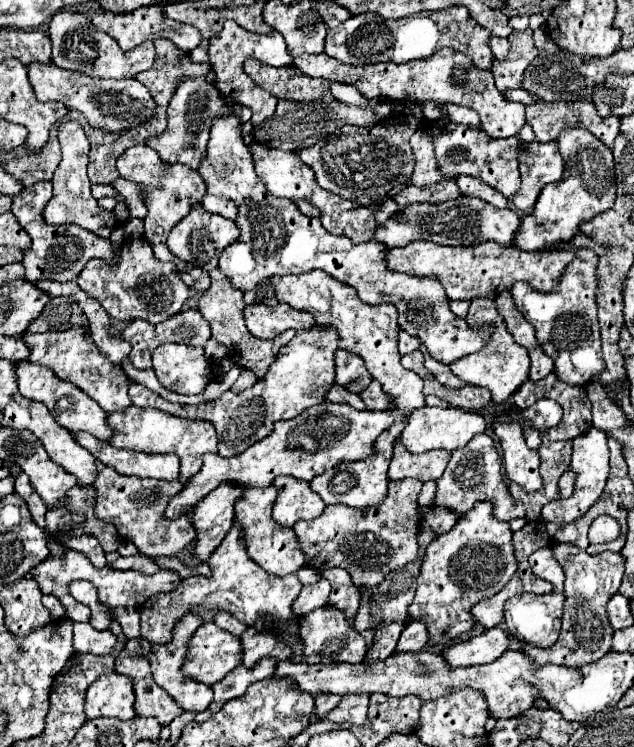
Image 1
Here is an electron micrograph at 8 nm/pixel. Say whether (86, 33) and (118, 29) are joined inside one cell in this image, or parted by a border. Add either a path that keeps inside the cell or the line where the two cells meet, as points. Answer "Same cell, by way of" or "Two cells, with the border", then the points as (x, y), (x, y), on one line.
Two cells, with the border (90, 19), (98, 30), (109, 34), (116, 40), (118, 46), (125, 51), (133, 50), (144, 42), (153, 41)

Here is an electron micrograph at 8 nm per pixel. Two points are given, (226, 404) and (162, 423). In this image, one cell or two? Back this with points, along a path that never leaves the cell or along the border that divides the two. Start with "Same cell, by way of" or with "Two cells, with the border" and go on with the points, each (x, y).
Two cells, with the border (133, 405), (140, 408), (155, 408), (170, 414), (170, 416), (177, 416), (184, 420), (208, 421), (216, 429), (219, 453)

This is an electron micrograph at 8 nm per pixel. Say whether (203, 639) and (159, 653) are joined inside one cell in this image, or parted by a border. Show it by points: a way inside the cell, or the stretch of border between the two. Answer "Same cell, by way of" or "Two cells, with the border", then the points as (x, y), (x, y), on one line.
Two cells, with the border (204, 623), (199, 625), (196, 633), (189, 641), (183, 671), (185, 675), (190, 675), (193, 679), (198, 680), (198, 682), (213, 687)

